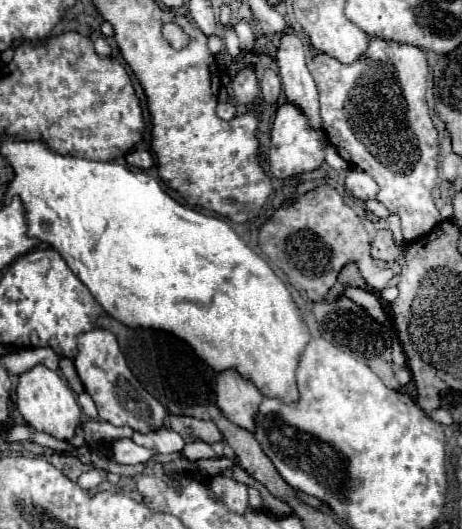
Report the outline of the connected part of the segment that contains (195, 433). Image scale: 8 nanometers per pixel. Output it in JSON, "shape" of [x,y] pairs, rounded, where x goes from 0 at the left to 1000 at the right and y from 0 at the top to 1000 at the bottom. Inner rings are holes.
{"shape":[[[366,783],[357,790],[357,805],[374,809],[383,820],[396,824],[396,832],[409,832],[409,836],[439,832],[448,839],[465,839],[465,836],[478,836],[478,828],[483,828],[474,809],[461,798],[431,794],[431,790],[418,790],[418,786],[374,786],[374,783]]]}

